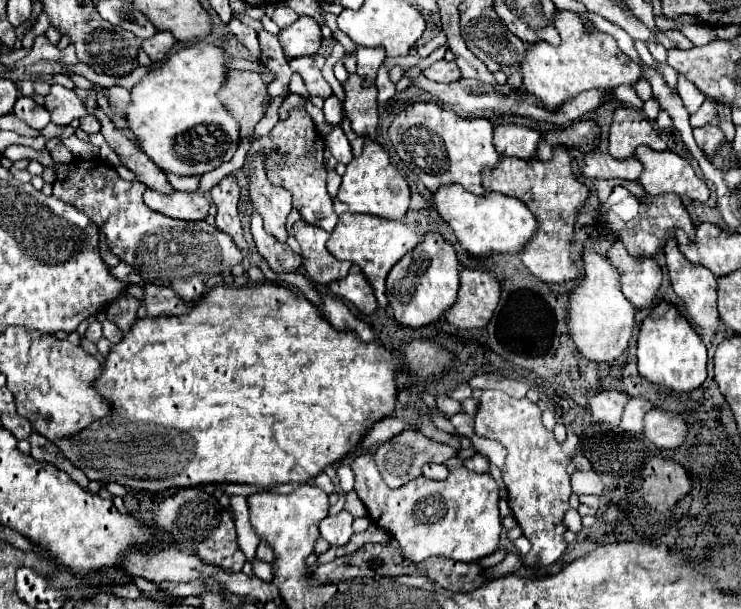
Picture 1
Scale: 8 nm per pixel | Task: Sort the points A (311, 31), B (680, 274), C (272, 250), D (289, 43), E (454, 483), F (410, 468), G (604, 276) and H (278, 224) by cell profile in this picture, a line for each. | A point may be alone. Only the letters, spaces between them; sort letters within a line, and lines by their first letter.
A D
B
C
E
F
G
H

